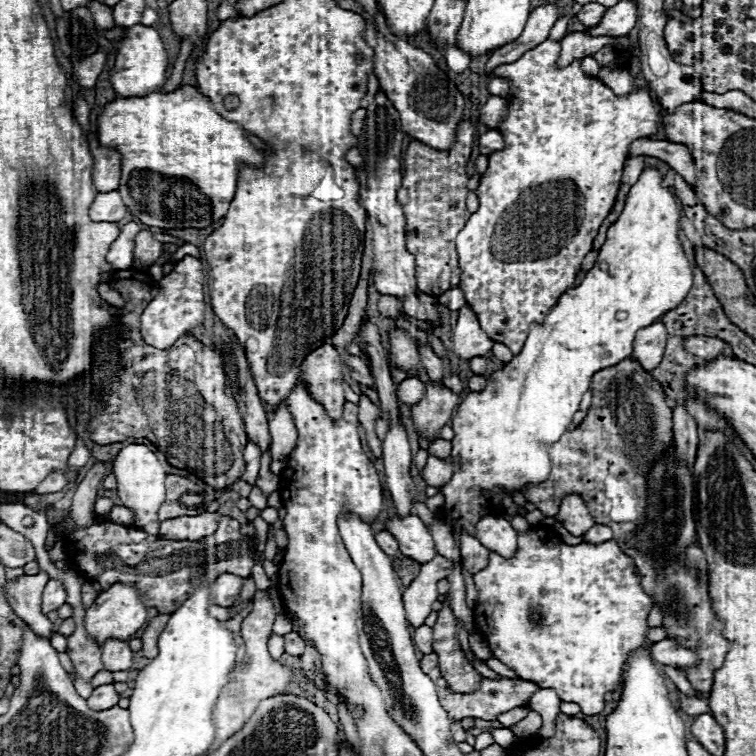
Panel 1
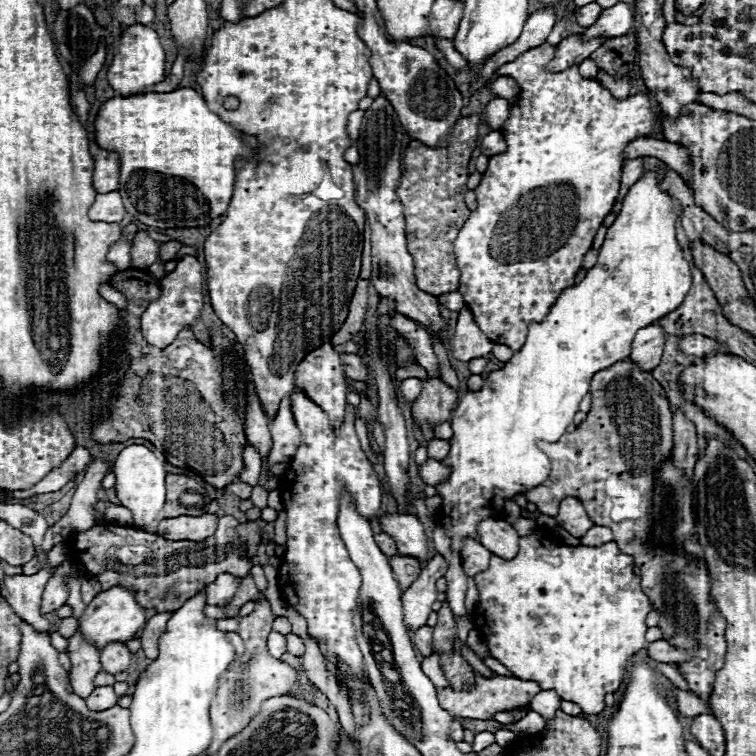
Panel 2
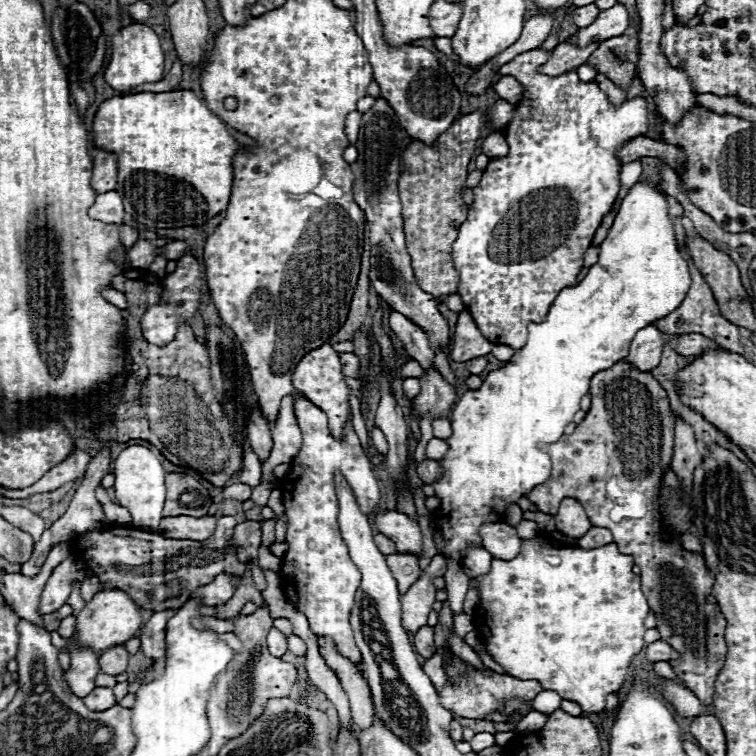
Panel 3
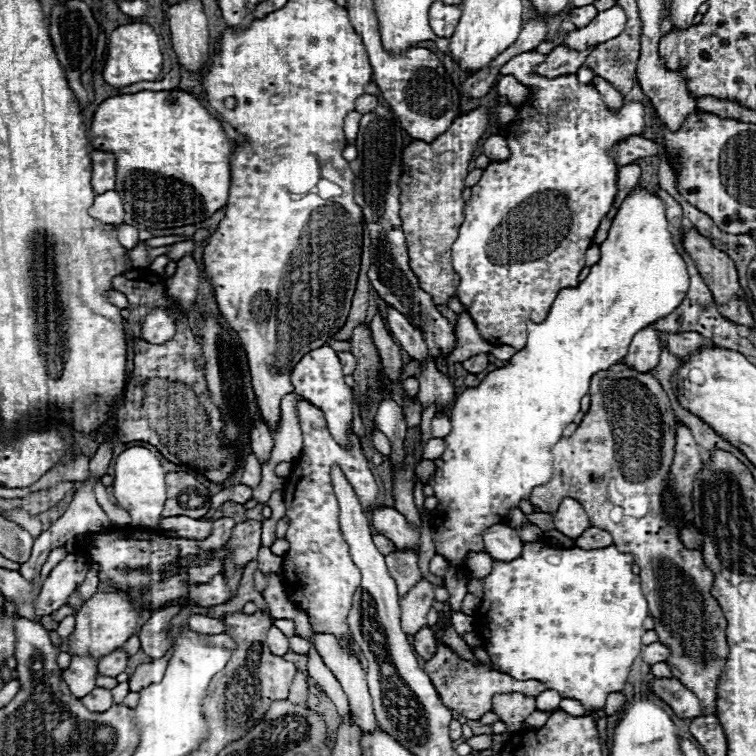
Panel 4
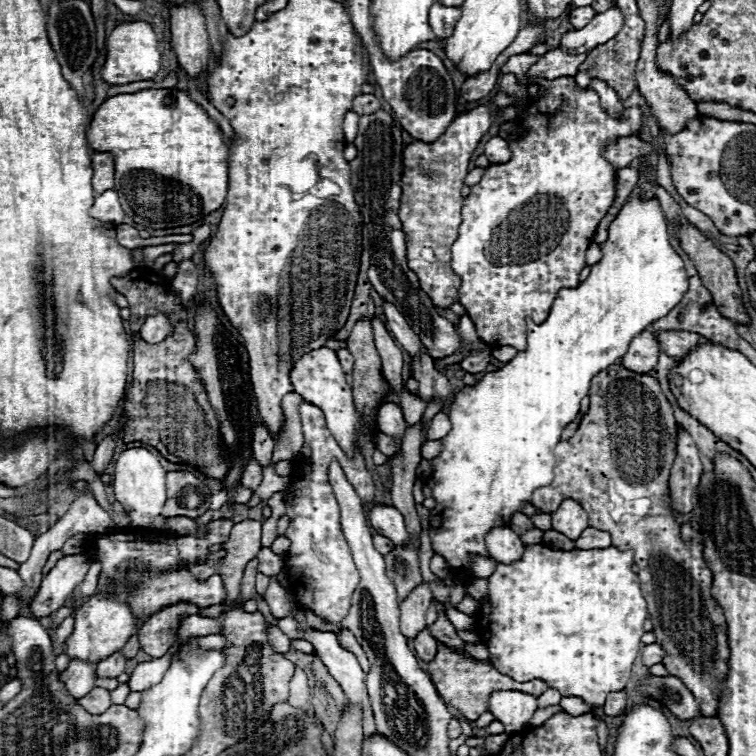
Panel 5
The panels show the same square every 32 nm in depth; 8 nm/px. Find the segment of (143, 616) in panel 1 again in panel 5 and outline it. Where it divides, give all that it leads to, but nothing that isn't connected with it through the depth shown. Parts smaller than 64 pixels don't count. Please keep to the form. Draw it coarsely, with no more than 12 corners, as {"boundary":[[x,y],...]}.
{"boundary":[[94,594],[76,610],[70,658],[98,662],[138,626],[126,602]]}

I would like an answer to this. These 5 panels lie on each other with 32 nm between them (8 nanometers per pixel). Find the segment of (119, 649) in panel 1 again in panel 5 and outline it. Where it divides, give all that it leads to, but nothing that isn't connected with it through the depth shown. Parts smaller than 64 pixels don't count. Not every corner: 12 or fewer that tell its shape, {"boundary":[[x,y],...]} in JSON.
{"boundary":[[114,652],[96,664],[98,678],[116,678],[126,668],[124,654]]}

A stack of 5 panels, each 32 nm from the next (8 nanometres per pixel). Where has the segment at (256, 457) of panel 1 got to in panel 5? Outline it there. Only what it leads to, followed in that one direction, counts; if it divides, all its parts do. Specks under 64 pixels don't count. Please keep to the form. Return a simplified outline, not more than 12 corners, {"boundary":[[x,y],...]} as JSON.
{"boundary":[[250,458],[240,484],[256,490],[262,480],[262,466]]}

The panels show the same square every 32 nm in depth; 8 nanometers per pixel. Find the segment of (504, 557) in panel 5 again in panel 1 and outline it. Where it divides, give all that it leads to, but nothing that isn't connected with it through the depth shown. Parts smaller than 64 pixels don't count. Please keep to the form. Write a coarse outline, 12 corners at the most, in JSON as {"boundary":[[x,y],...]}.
{"boundary":[[484,516],[476,538],[504,558],[516,550],[518,532],[502,516]]}

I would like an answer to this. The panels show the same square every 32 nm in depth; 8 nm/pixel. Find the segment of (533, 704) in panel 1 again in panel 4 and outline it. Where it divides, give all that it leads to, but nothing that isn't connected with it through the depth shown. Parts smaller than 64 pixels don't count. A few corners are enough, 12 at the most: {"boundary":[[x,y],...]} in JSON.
{"boundary":[[544,690],[536,696],[536,708],[552,712],[560,706],[556,690]]}

